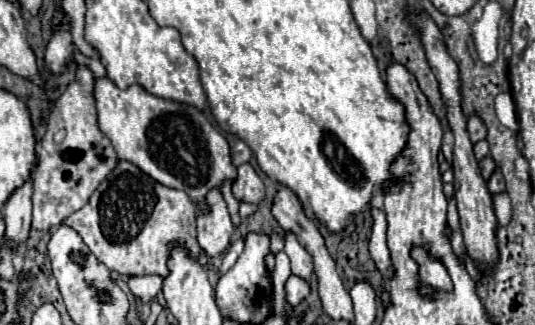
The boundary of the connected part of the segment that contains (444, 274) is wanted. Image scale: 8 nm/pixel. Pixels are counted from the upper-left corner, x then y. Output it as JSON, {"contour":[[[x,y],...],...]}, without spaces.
{"contour":[[[414,246],[410,256],[418,262],[418,280],[422,284],[434,286],[436,290],[452,290],[452,280],[446,266],[438,258],[430,256],[430,252],[424,246]]]}

